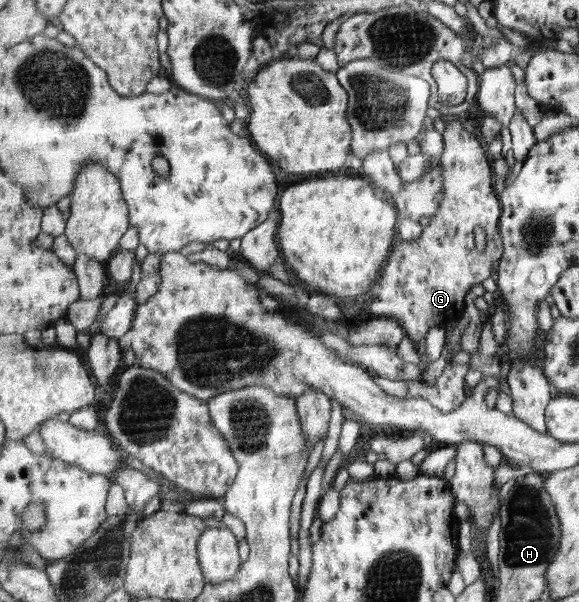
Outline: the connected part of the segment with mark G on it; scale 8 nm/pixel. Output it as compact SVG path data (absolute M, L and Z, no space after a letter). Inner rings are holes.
M468 116L465 117L465 120L462 119L453 119L449 125L446 126L446 131L444 132L444 142L445 142L445 151L441 157L441 165L443 165L443 175L444 175L444 190L445 190L445 199L441 202L440 207L437 210L437 213L430 218L428 225L425 227L423 233L419 237L419 240L411 240L411 242L401 241L401 243L396 245L396 249L393 250L393 253L390 253L388 262L382 269L382 277L378 279L376 294L373 296L372 303L369 307L369 315L373 319L375 318L387 318L392 320L397 320L401 327L404 327L407 335L414 341L417 342L419 339L427 337L429 330L432 330L433 327L444 328L447 325L456 323L461 317L463 317L463 311L465 311L465 297L469 295L469 291L473 289L474 285L479 285L483 283L485 279L489 279L493 275L494 269L499 269L500 259L504 254L504 243L500 235L500 217L504 213L502 208L502 203L498 193L495 193L493 189L493 180L494 172L492 168L491 160L488 158L488 152L485 149L484 143L481 143L481 139L477 139L477 132L469 127L468 125ZM475 227L482 228L485 232L485 249L483 252L477 251L477 245L475 245Z

